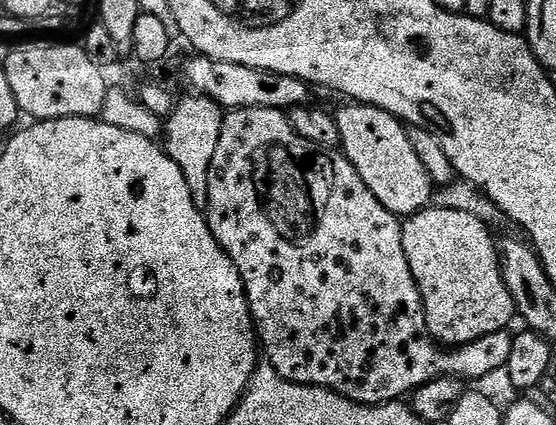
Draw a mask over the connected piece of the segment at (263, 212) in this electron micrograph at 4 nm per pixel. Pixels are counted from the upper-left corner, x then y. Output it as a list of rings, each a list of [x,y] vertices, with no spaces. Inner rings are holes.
[[[233,108],[222,122],[222,138],[218,138],[218,150],[214,150],[214,162],[210,162],[210,194],[206,219],[214,238],[222,250],[234,262],[238,274],[244,283],[244,297],[248,299],[248,308],[252,312],[252,323],[256,325],[262,352],[267,363],[295,384],[313,384],[316,388],[328,388],[331,392],[353,400],[359,404],[390,404],[412,394],[431,380],[440,376],[458,376],[465,382],[477,382],[486,374],[499,368],[507,368],[510,358],[510,346],[513,333],[505,330],[486,334],[469,344],[444,347],[433,340],[428,332],[428,323],[424,313],[424,299],[416,285],[406,250],[402,246],[402,224],[397,216],[362,182],[355,166],[340,150],[325,150],[311,144],[292,125],[289,113],[278,108]]]

